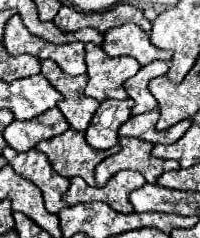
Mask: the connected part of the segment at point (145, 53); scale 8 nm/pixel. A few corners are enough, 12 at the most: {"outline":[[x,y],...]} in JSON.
{"outline":[[133,24],[109,28],[101,48],[107,56],[133,56],[141,66],[171,60],[153,48]]}

